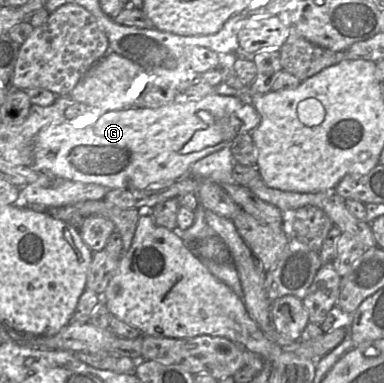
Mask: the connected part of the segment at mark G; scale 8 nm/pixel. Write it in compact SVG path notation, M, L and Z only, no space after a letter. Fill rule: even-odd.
M212 92L205 96L175 96L172 100L166 100L165 103L160 103L159 107L129 107L121 110L106 111L96 115L93 122L81 126L72 126L69 123L64 123L57 126L49 126L40 131L36 137L33 147L33 166L41 173L46 173L55 179L67 179L81 182L92 182L110 188L129 188L129 187L145 187L149 184L176 179L187 175L191 165L197 160L209 155L218 150L212 148L221 142L231 142L237 135L248 133L258 124L258 116L252 105L237 96L222 95L217 92Z

